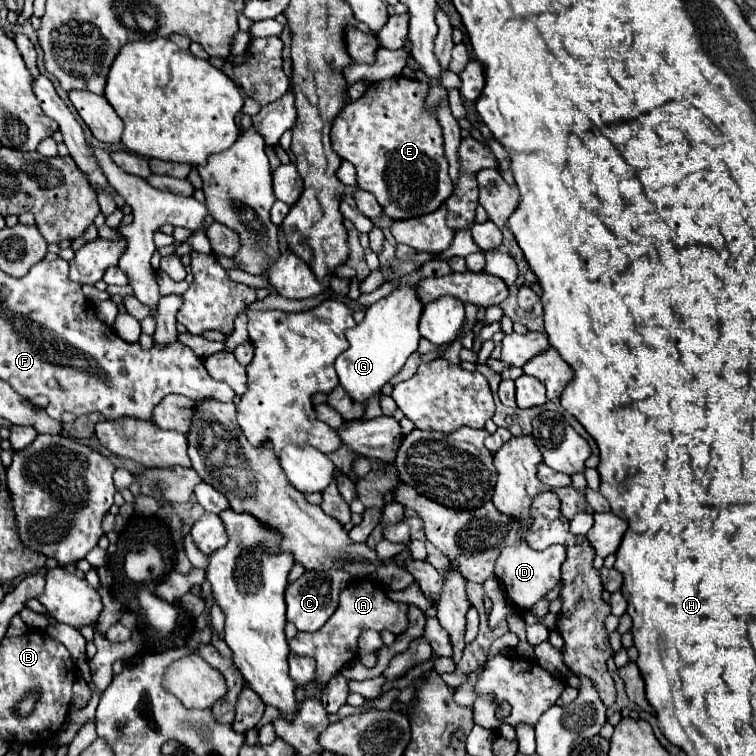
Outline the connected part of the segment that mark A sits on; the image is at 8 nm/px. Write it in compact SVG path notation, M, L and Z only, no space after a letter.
M363 579L363 583L351 585L343 589L343 595L339 595L339 607L331 615L331 619L315 633L297 633L289 641L289 649L295 655L309 655L317 659L317 675L311 685L307 685L307 697L317 697L319 692L317 686L326 685L327 681L341 671L341 667L353 659L357 659L357 639L361 631L375 629L383 631L389 629L395 635L403 633L407 627L407 605L395 603L387 599L385 589L381 589L375 581Z

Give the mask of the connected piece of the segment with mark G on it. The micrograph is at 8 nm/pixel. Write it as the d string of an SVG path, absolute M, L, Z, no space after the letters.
M405 285L373 303L367 309L363 323L345 333L349 349L337 357L335 369L339 375L339 385L355 403L367 407L371 397L379 395L383 385L401 371L407 357L417 351L421 339L417 331L421 311L423 307L419 307L419 301L415 299L415 295L411 295L411 285Z

